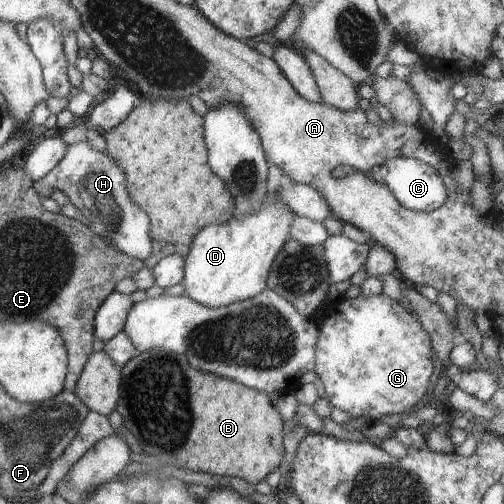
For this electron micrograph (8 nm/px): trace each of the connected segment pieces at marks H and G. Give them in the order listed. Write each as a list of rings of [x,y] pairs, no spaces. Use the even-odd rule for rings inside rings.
[[[88,142],[67,146],[65,156],[40,181],[34,182],[38,195],[50,196],[52,190],[61,190],[90,222],[89,230],[114,245],[125,256],[145,261],[152,252],[150,218],[131,200],[127,190],[126,174],[106,151],[98,151]]]
[[[360,294],[357,298],[345,298],[344,301],[334,308],[330,308],[324,314],[321,328],[319,330],[319,338],[316,345],[316,368],[315,373],[320,382],[324,385],[326,399],[336,408],[348,412],[352,419],[356,419],[359,423],[366,420],[376,422],[382,416],[394,416],[394,414],[403,415],[422,400],[422,396],[426,394],[428,386],[430,386],[430,376],[434,374],[434,354],[432,354],[433,346],[428,332],[422,327],[418,320],[414,319],[406,311],[404,306],[401,306],[398,301],[387,297],[385,294],[379,296],[363,296]]]

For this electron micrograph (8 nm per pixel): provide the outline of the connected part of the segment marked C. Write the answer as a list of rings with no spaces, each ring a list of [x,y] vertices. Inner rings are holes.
[[[405,157],[389,159],[382,166],[375,167],[371,174],[373,179],[385,182],[393,191],[394,197],[405,208],[430,213],[443,206],[447,200],[447,189],[441,176],[431,165],[417,159]]]

